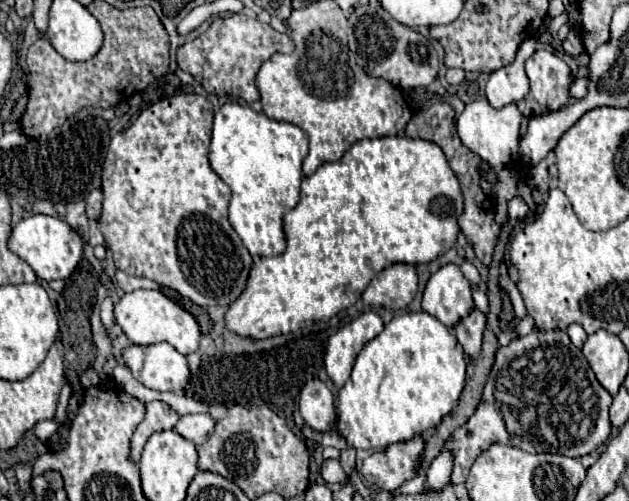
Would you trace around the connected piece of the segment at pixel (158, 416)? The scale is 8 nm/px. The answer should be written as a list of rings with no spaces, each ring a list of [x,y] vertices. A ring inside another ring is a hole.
[[[152,401],[146,405],[146,417],[144,421],[136,427],[134,435],[132,435],[132,449],[130,449],[130,459],[134,463],[140,461],[140,453],[142,453],[142,447],[146,445],[148,437],[156,431],[170,431],[174,429],[174,425],[178,423],[178,415],[166,405],[166,403],[160,403],[160,401]]]

